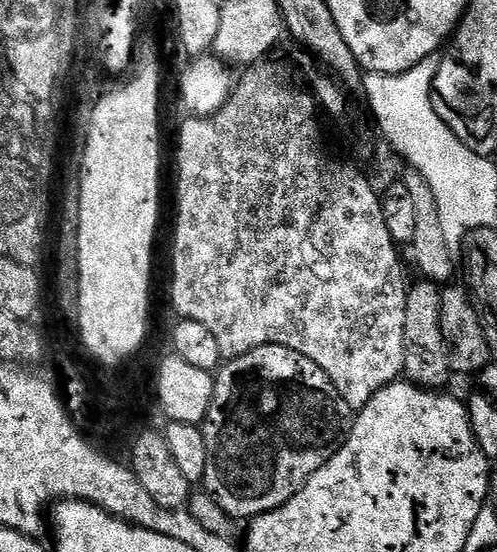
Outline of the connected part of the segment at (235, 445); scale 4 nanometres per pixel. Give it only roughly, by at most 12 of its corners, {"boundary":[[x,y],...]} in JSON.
{"boundary":[[282,345],[216,370],[204,492],[283,507],[341,450],[351,410]]}

